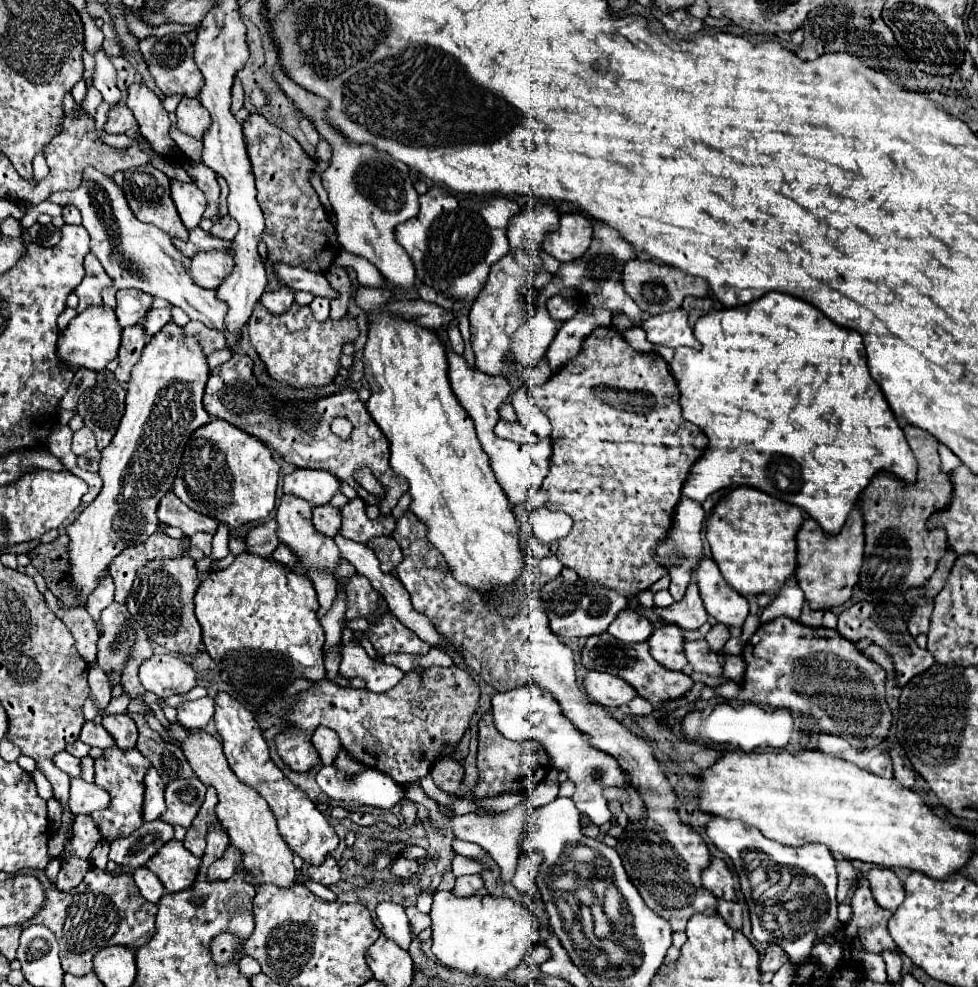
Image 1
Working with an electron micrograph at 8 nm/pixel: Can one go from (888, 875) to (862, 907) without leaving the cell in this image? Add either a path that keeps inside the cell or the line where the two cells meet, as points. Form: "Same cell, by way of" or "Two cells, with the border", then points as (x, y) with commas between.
Two cells, with the border (866, 877), (866, 879), (869, 881), (870, 889), (873, 898), (875, 899), (875, 902), (881, 908), (884, 908), (885, 910), (890, 910), (893, 913)

